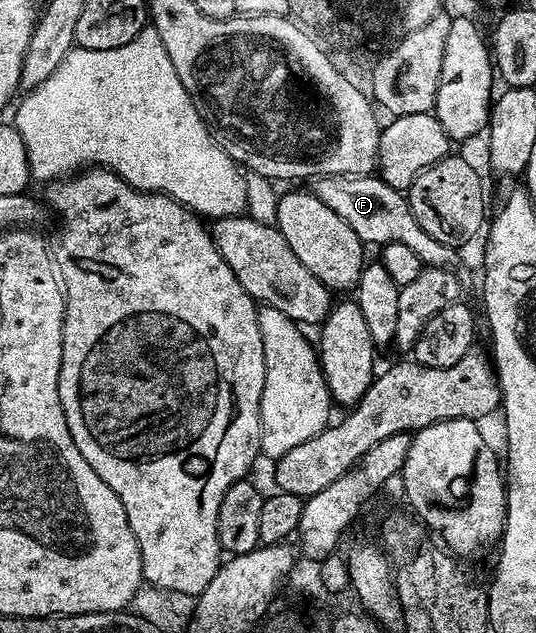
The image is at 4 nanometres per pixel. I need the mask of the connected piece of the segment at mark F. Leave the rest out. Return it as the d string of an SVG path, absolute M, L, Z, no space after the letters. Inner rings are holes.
M331 175L330 177L318 177L312 182L311 192L315 194L355 235L359 235L362 243L380 247L387 243L403 243L419 255L422 266L439 267L447 269L456 266L458 250L447 243L439 243L439 239L431 239L423 227L415 219L415 215L409 206L408 196L402 190L391 187L380 176L366 175L364 177L352 177L351 175Z

